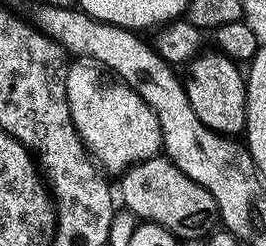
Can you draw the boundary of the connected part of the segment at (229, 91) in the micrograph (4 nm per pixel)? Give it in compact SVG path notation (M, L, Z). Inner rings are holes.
M200 52L186 66L185 84L189 103L205 127L224 135L242 134L247 127L247 83L244 70L224 53L207 52Z

